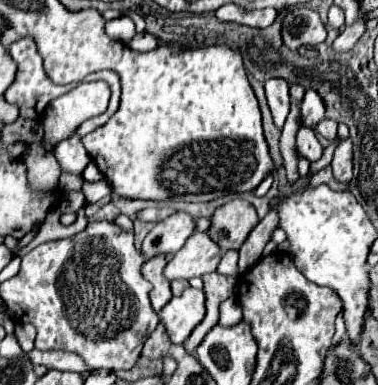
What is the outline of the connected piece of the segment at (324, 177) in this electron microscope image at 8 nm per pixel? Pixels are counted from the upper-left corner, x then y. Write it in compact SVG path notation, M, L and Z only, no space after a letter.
M327 167L327 169L321 169L319 173L315 173L315 175L311 177L311 183L313 183L313 185L327 183L331 189L337 189L337 191L347 189L347 185L343 185L343 183L339 183L339 181L335 181L335 179L333 179L333 175L331 175L331 169L329 169L329 167Z

